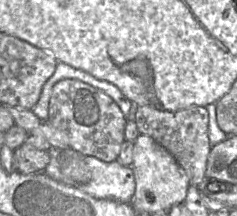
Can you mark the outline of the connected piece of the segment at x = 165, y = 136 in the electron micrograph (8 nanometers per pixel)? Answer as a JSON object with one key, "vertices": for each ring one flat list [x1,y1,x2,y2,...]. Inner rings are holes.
{"vertices":[[138,106,135,123,139,134,150,136,175,158,184,169,189,185,197,186,203,181,211,149,208,135,209,113,206,106,191,106,179,111]]}

